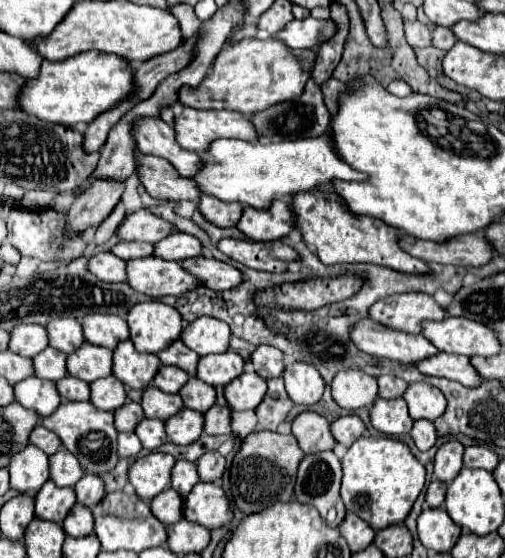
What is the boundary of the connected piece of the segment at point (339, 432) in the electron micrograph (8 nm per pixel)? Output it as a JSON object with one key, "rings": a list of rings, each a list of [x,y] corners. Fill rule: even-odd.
{"rings":[[[355,414],[337,418],[335,422],[331,422],[331,432],[333,432],[335,440],[343,446],[351,446],[355,440],[359,440],[365,434],[365,430],[367,430],[365,424]]]}

